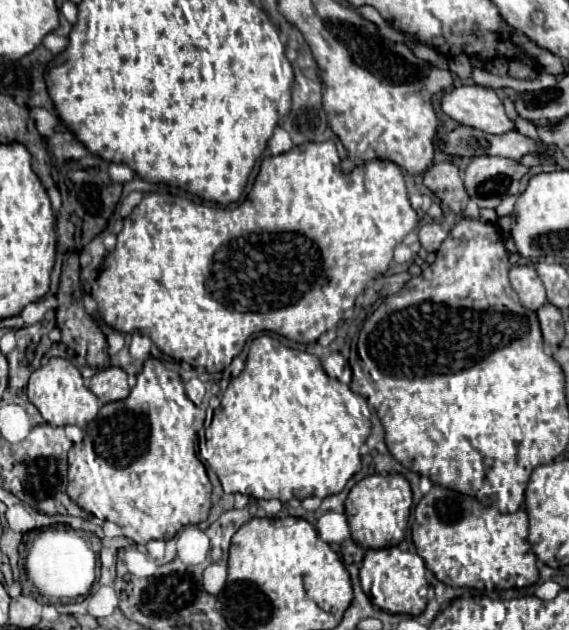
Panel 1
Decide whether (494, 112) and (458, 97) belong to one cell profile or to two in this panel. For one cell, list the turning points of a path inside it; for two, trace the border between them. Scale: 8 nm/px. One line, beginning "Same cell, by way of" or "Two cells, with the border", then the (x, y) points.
Same cell, by way of (481, 110)

